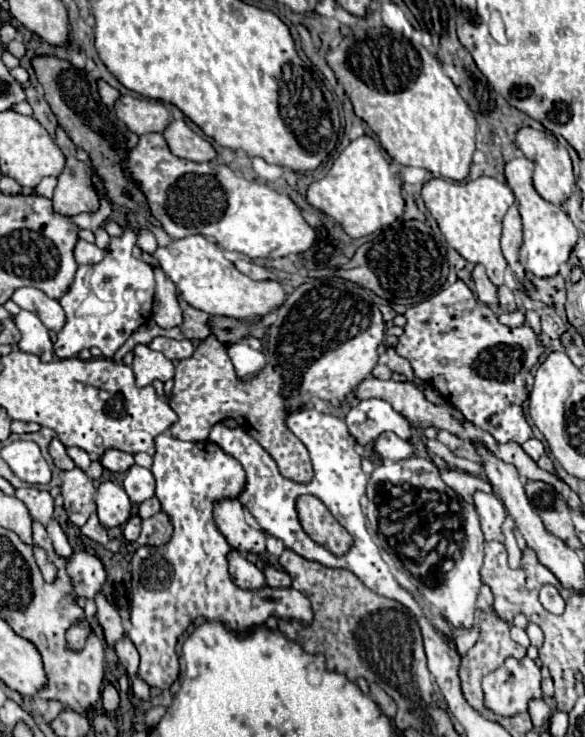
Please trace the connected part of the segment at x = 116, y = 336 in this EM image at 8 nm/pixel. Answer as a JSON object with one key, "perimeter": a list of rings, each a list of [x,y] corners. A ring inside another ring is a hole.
{"perimeter":[[[124,228],[120,238],[112,238],[110,250],[100,264],[78,266],[70,292],[60,298],[60,304],[66,312],[66,326],[58,332],[58,340],[54,344],[54,354],[58,358],[74,358],[80,354],[80,350],[92,346],[100,348],[104,358],[112,358],[128,336],[150,318],[154,272],[150,264],[132,256],[134,246],[136,232]]]}

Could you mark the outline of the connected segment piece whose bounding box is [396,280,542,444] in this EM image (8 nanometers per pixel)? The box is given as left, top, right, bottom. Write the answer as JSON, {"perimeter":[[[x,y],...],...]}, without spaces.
{"perimeter":[[[456,280],[452,286],[438,292],[436,296],[408,308],[404,318],[406,318],[406,326],[396,346],[396,352],[412,364],[414,374],[422,382],[432,384],[444,396],[444,400],[450,402],[466,420],[490,432],[500,444],[506,442],[524,444],[532,436],[532,430],[522,412],[522,402],[528,398],[524,356],[528,354],[530,362],[536,362],[542,354],[542,348],[538,336],[528,326],[508,328],[500,324],[498,316],[486,304],[482,304],[462,280]]]}

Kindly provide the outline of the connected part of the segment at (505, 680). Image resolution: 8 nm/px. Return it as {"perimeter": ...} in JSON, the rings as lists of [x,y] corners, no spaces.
{"perimeter":[[[508,658],[500,668],[496,668],[494,672],[490,672],[488,676],[484,676],[482,680],[482,692],[484,692],[484,706],[488,710],[492,710],[494,714],[500,716],[516,716],[528,710],[528,702],[534,698],[542,698],[542,688],[540,688],[542,676],[540,676],[540,668],[536,666],[534,660],[526,658]]]}

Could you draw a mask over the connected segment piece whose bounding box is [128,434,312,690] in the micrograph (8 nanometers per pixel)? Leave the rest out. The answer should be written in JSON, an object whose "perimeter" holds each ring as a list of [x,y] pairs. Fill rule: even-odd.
{"perimeter":[[[160,434],[156,438],[152,474],[156,478],[156,496],[162,504],[162,510],[172,520],[174,538],[160,548],[140,546],[130,562],[132,564],[132,608],[130,608],[132,630],[128,632],[128,636],[140,654],[138,674],[148,682],[148,686],[158,686],[160,690],[164,690],[170,688],[172,682],[178,678],[180,666],[176,658],[176,640],[186,632],[186,628],[198,616],[204,616],[206,620],[220,620],[234,632],[246,632],[252,626],[260,626],[270,616],[312,622],[312,608],[302,592],[294,588],[270,588],[270,586],[264,586],[260,590],[242,590],[232,582],[228,574],[226,554],[232,548],[226,542],[226,538],[218,532],[212,520],[212,502],[218,498],[236,498],[242,492],[246,484],[246,474],[236,458],[228,456],[226,452],[222,452],[220,446],[212,442],[182,442],[172,438],[170,434]]]}

